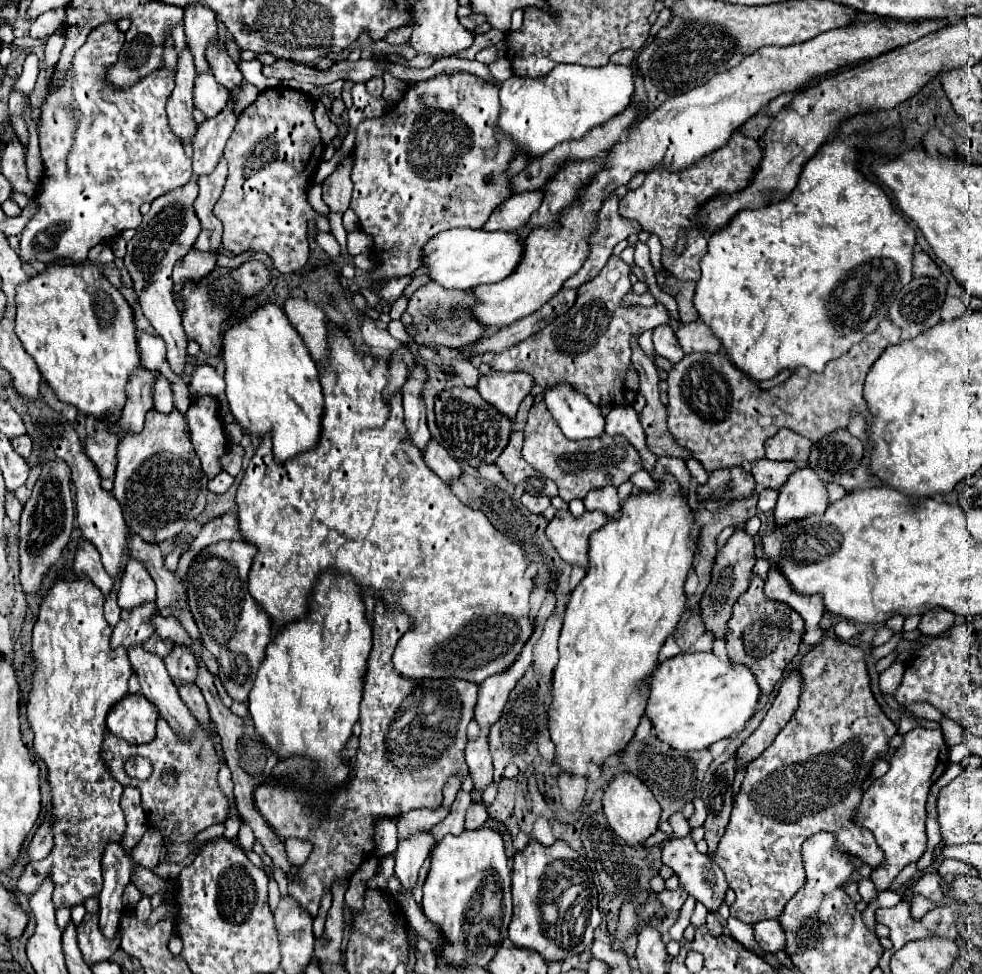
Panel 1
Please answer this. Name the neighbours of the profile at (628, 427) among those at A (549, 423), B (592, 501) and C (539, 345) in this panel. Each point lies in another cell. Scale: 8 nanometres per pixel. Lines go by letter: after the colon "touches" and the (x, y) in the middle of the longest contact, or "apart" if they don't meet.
A: touches (628, 442)
B: apart
C: touches (622, 405)

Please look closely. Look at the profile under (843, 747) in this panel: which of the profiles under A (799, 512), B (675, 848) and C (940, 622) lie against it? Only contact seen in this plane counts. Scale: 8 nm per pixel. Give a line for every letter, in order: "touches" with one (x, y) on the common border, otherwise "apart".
A: apart
B: touches (720, 868)
C: apart

